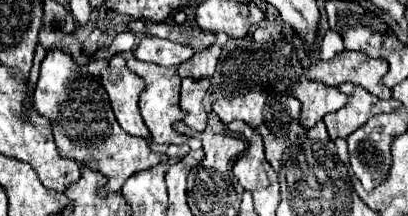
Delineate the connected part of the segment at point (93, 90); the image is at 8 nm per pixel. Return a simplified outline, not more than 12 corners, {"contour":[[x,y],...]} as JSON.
{"contour":[[48,51],[34,107],[58,151],[120,193],[168,161],[118,125],[102,83]]}

